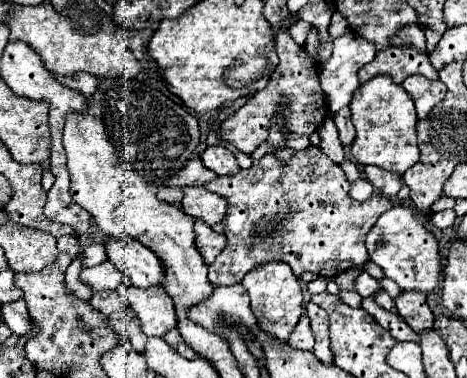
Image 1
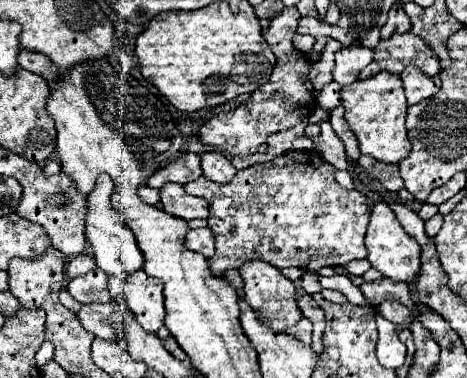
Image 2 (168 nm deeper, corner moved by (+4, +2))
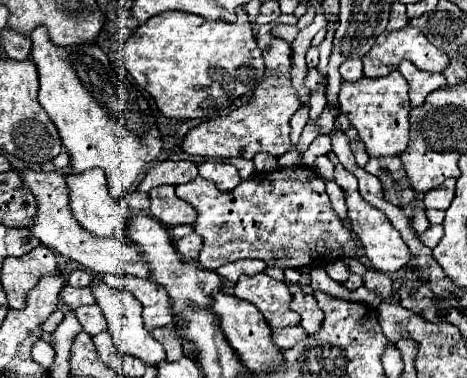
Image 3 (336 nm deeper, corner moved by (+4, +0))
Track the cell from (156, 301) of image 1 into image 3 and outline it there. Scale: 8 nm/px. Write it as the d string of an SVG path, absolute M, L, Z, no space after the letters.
M123 276L123 288L129 290L143 304L143 322L149 332L173 322L167 304L167 290L161 284L147 278Z

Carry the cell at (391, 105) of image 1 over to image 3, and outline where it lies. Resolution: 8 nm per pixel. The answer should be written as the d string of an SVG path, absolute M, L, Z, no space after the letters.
M391 72L383 78L361 78L357 82L343 82L339 90L341 112L349 118L359 138L365 142L371 158L401 156L409 142L409 96L407 82L399 72Z

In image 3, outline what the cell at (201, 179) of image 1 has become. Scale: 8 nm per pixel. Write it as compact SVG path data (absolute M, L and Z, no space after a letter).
M165 160L157 166L153 166L147 176L143 178L143 182L137 186L139 192L149 192L151 188L155 186L161 186L161 184L173 184L173 186L179 186L179 184L185 184L185 182L191 182L193 178L197 178L197 166L195 162L189 162L189 160L181 160L181 162L171 162L171 160Z

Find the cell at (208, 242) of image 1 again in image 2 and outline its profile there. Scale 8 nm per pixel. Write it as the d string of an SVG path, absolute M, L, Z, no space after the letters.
M197 228L197 230L189 230L185 236L185 246L193 252L203 254L205 258L211 258L215 252L215 240L213 240L213 232L209 228Z

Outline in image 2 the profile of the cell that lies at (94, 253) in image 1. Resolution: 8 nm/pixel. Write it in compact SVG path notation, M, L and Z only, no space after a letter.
M81 254L81 256L69 260L69 264L67 264L67 276L69 276L69 278L83 276L83 274L95 270L95 268L97 268L95 260L93 260L91 256L87 256L87 254Z

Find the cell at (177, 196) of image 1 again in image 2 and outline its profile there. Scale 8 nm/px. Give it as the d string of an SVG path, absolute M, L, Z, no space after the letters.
M141 186L137 194L139 194L139 198L141 198L145 204L155 206L155 204L159 202L159 190L153 190L153 188L149 188L149 186Z

